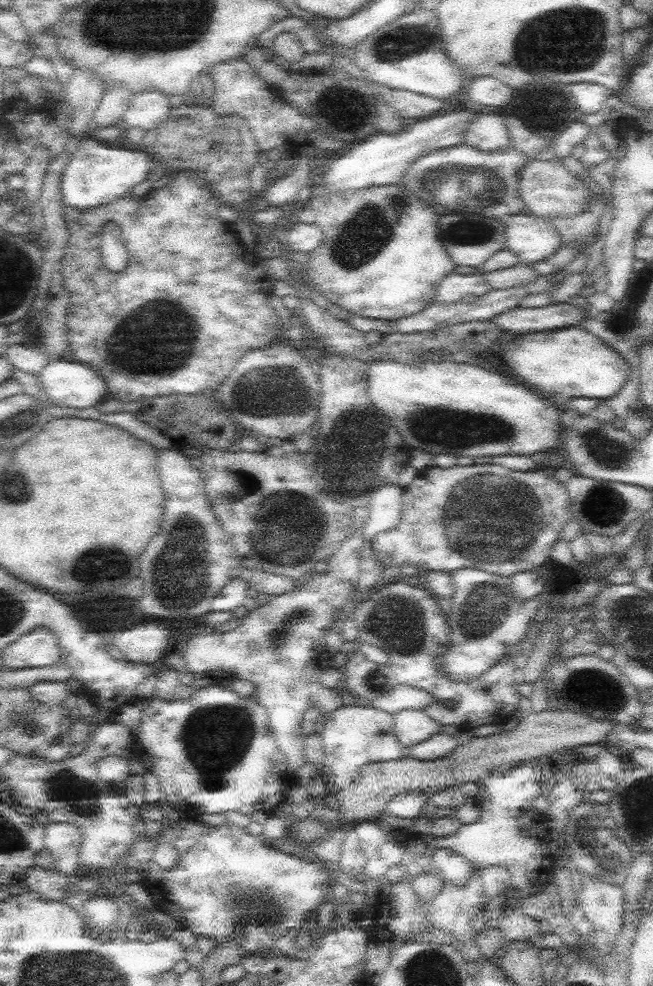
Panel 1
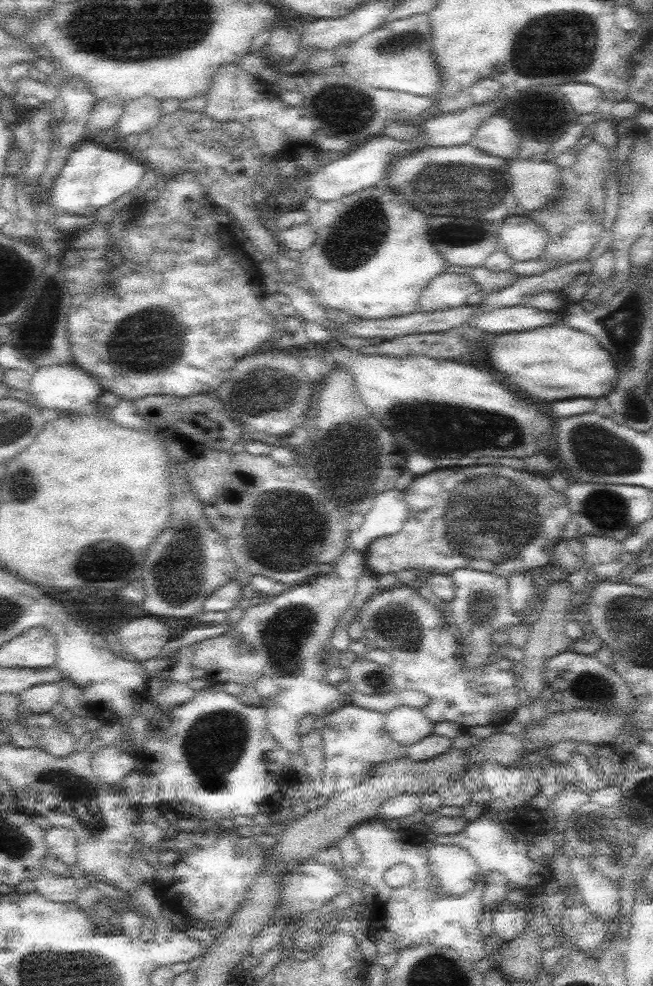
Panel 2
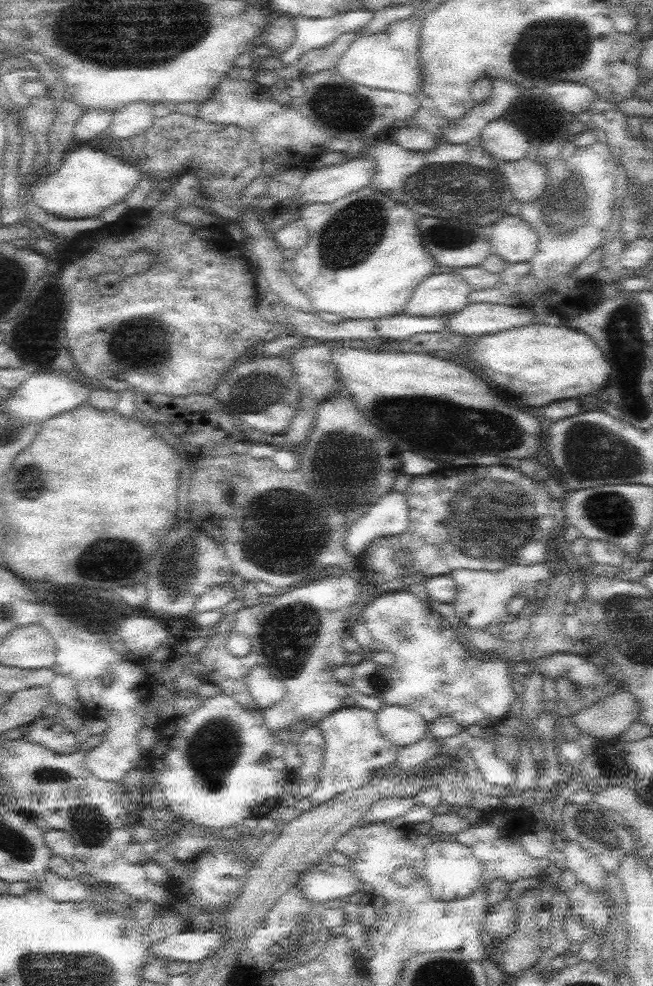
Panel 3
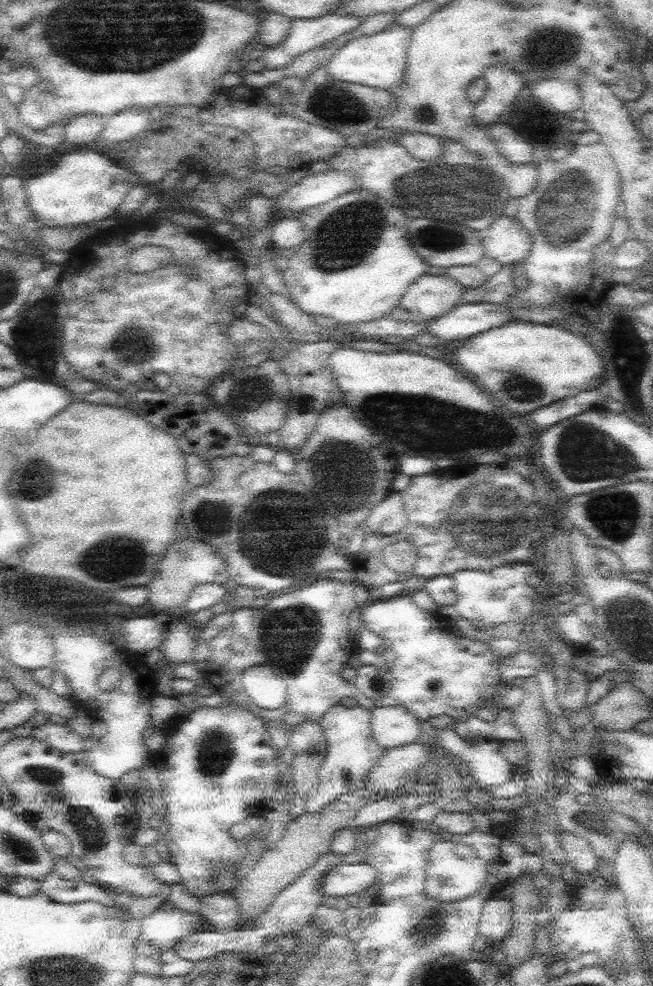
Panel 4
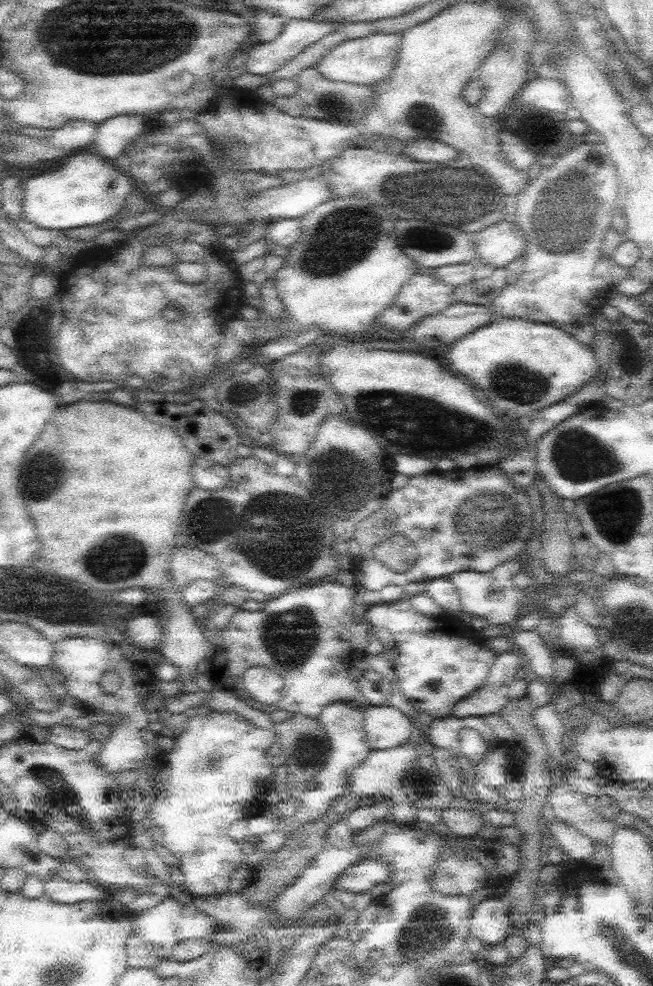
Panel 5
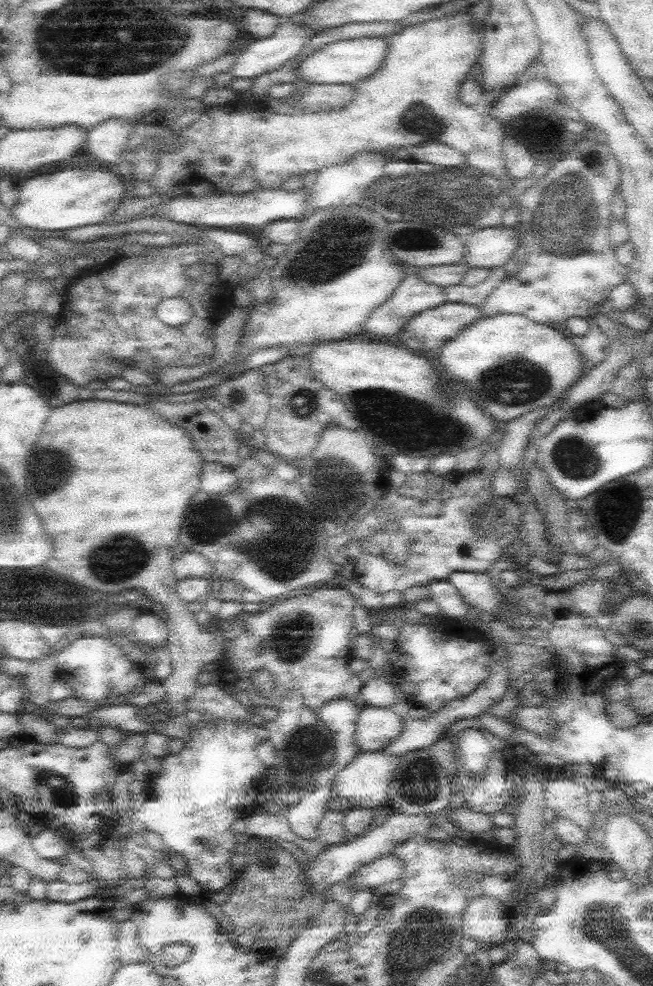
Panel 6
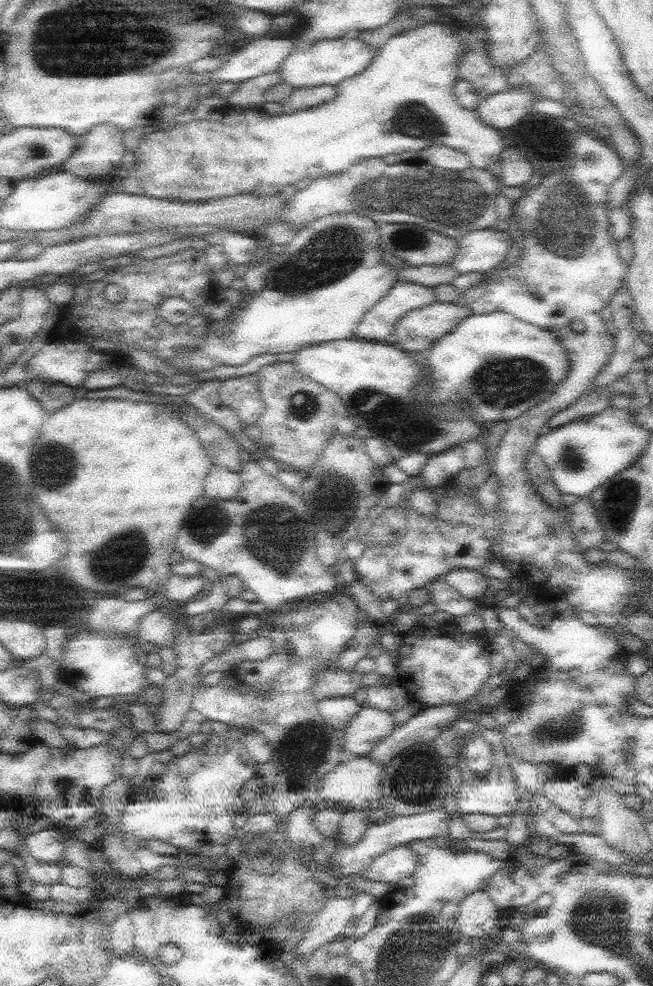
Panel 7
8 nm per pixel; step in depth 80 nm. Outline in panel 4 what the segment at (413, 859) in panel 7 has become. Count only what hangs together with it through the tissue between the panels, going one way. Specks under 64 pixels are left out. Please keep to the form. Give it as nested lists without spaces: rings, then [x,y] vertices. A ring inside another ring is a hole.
[[[357,861],[340,863],[323,876],[321,892],[326,901],[350,894],[359,895],[374,886],[376,877],[375,868],[371,864],[360,864]]]

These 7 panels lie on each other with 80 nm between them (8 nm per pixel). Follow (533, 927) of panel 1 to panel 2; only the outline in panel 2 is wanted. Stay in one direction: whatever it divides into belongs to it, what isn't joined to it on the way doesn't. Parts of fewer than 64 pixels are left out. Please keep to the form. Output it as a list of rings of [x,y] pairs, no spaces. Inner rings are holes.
[[[508,900],[503,901],[492,914],[492,927],[495,934],[508,943],[518,934],[524,933],[526,929],[526,912],[520,906],[510,903]]]

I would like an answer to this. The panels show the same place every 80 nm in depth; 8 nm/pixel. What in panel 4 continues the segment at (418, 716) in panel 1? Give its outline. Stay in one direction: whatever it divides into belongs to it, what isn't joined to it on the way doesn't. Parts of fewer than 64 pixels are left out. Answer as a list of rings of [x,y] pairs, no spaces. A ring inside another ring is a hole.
[[[402,706],[377,707],[370,716],[373,737],[386,750],[416,742],[421,736],[420,719]]]

